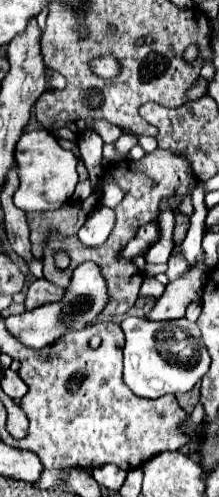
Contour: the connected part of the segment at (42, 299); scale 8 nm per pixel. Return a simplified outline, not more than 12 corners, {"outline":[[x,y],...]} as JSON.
{"outline":[[46,279],[28,287],[26,305],[36,309],[44,303],[62,301],[66,289]]}

